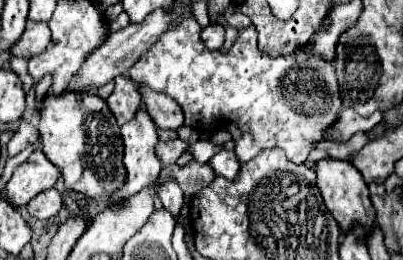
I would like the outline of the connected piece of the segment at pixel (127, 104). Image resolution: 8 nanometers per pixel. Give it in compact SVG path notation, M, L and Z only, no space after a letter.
M126 75L116 77L114 83L116 83L116 87L106 103L112 109L112 113L116 115L118 125L124 125L126 121L130 121L134 117L140 101L142 101L142 95L138 93L138 85Z

